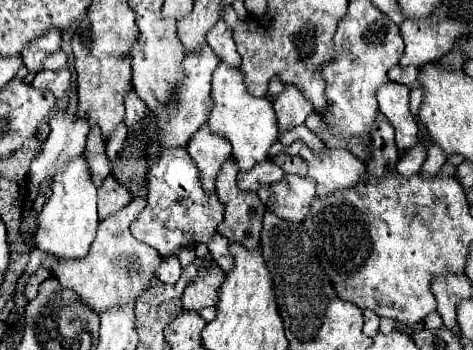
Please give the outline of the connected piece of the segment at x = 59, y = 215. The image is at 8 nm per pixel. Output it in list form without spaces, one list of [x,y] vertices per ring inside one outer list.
[[[83,155],[69,161],[63,171],[59,171],[51,185],[51,197],[39,213],[39,229],[35,235],[35,245],[55,257],[83,257],[95,239],[99,217],[97,217],[97,189],[91,181],[91,169]]]

